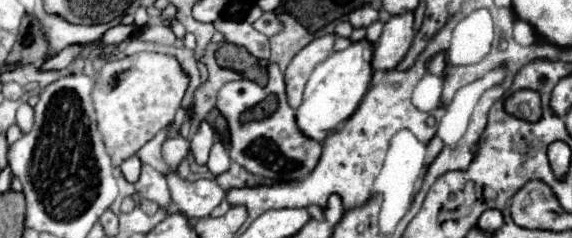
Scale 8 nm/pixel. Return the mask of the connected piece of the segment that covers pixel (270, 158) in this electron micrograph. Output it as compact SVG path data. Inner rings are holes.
M277 64L269 66L269 80L265 86L259 86L251 80L237 80L229 82L221 88L217 98L219 112L227 118L229 130L231 130L231 158L247 168L251 174L255 174L261 180L267 182L291 182L315 168L319 162L321 144L313 138L307 138L295 122L295 110L287 104L285 98L285 78L283 72L277 68ZM267 96L277 96L277 110L269 114L267 118L257 118L255 114L247 114L247 110L255 108L259 102L263 102Z

